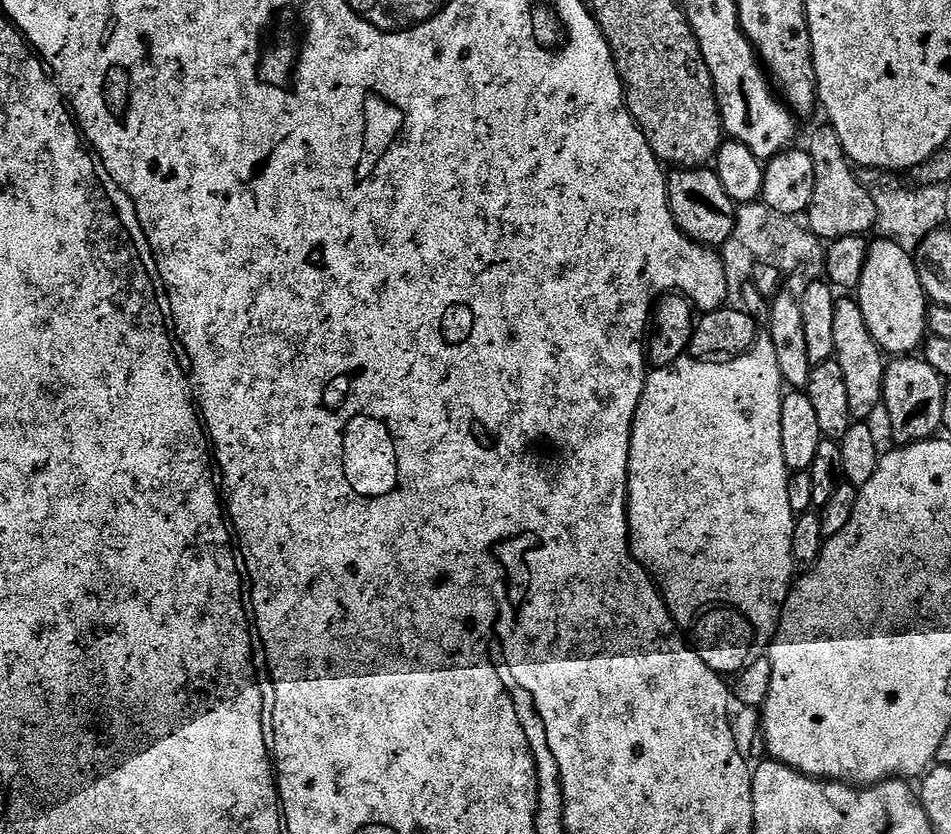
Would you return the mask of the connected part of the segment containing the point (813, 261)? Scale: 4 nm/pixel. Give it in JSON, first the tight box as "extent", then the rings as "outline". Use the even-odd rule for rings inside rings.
{"extent":[733,201,826,274],"outline":[[[761,201],[743,203],[737,207],[733,221],[733,235],[759,262],[774,266],[781,274],[808,270],[818,272],[823,269],[826,255],[820,238],[793,217],[784,216]]]}

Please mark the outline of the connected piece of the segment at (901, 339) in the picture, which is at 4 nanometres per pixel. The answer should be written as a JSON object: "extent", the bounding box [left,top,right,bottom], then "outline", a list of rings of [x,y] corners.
{"extent":[858,239,930,358],"outline":[[[877,239],[869,243],[864,257],[864,268],[860,271],[858,283],[858,303],[872,341],[879,346],[881,353],[899,358],[915,353],[925,339],[930,301],[924,295],[910,252],[893,239]]]}

